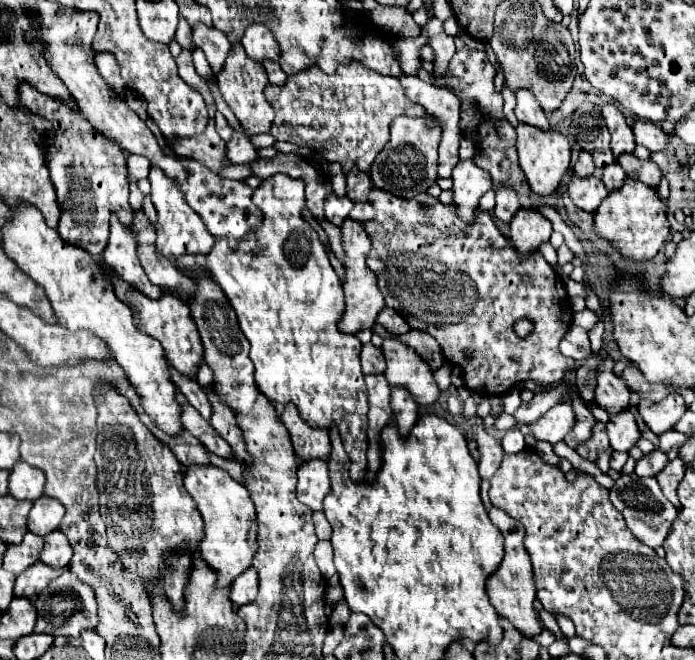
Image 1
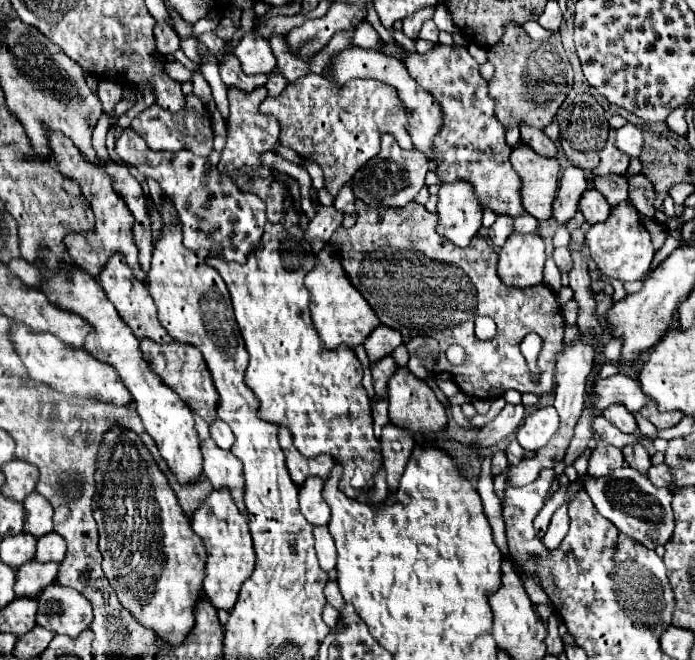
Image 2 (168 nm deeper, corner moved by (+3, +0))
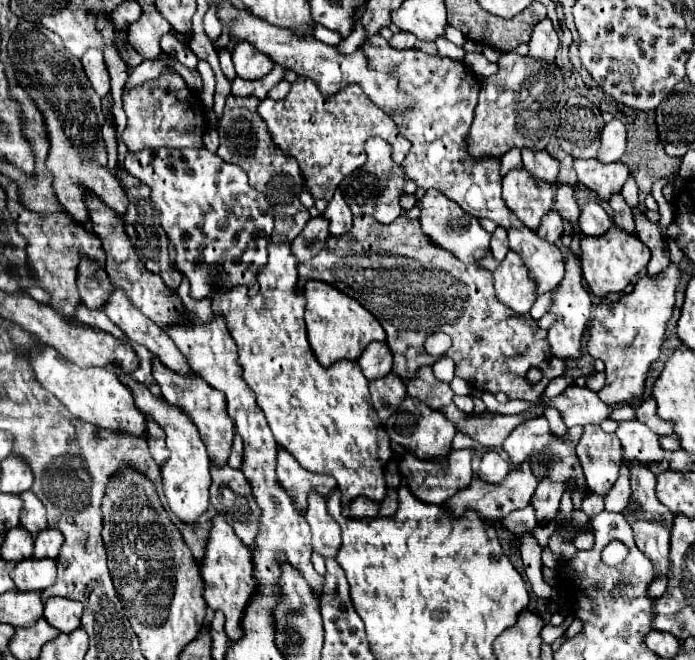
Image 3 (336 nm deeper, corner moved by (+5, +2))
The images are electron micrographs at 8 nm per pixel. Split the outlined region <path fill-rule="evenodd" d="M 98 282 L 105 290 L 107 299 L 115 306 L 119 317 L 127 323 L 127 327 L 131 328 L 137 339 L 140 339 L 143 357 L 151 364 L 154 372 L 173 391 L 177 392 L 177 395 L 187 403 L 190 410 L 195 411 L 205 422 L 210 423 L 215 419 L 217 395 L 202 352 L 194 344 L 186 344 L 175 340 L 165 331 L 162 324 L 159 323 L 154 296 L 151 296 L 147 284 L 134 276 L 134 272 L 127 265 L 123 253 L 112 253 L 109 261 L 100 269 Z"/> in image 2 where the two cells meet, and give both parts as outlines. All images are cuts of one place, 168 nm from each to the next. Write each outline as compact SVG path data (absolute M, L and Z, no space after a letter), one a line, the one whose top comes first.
M112 253L109 261L100 269L98 282L101 284L103 290L105 290L107 299L115 306L119 317L127 323L127 327L131 328L131 331L137 336L137 339L151 338L151 340L155 340L155 342L163 345L173 341L173 337L159 323L158 309L154 296L151 296L147 284L134 276L134 272L127 265L123 253Z
M141 338L140 348L143 357L148 360L154 372L169 385L177 395L187 403L190 410L195 411L205 422L210 423L216 417L217 395L212 385L212 378L208 371L202 352L194 344L186 344L173 339L166 345L155 342L151 338Z

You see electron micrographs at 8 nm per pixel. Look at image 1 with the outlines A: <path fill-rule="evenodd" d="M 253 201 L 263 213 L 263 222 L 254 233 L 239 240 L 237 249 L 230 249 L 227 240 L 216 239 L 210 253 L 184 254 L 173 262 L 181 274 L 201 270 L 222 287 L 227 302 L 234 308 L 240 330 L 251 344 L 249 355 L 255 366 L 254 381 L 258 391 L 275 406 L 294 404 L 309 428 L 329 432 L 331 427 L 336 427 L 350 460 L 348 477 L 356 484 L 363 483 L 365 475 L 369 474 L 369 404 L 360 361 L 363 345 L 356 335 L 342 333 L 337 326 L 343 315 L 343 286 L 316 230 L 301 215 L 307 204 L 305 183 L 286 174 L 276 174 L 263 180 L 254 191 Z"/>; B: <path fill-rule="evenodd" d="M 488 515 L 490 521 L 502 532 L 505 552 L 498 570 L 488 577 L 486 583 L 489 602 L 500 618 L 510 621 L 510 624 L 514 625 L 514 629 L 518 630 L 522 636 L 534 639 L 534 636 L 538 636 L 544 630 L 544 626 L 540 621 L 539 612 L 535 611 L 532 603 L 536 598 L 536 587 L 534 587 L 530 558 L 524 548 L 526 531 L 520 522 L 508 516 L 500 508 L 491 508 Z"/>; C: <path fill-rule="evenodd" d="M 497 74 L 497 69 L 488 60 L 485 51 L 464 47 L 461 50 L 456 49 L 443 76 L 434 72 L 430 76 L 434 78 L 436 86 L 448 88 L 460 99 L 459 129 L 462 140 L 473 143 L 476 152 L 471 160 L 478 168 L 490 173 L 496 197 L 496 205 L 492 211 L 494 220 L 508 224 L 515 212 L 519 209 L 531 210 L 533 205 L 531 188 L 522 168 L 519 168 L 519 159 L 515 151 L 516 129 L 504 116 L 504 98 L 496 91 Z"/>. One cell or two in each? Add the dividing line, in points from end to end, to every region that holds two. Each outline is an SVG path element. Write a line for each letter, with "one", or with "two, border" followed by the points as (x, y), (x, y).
A: one
B: one
C: two, border (495, 189), (500, 185), (509, 187), (515, 193), (521, 208)

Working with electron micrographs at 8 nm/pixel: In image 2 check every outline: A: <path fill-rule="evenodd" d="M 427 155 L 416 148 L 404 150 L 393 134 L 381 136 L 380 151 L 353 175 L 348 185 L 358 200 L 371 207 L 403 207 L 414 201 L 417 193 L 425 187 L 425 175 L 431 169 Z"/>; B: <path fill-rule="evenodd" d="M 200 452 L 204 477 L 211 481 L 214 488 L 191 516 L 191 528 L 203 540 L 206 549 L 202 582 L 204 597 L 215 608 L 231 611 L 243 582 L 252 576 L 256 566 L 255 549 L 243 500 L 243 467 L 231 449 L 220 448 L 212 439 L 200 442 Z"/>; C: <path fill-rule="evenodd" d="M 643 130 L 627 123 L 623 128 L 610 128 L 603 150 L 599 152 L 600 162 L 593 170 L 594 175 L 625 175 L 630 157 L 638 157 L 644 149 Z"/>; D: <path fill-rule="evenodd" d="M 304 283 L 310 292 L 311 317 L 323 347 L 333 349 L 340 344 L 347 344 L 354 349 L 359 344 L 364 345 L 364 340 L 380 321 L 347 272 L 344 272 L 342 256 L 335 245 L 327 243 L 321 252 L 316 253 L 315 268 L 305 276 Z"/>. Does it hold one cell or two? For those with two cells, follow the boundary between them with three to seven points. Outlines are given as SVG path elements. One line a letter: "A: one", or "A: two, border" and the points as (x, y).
A: one
B: two, border (214, 489), (226, 486), (230, 490), (230, 496), (234, 503), (245, 514)
C: two, border (616, 130), (615, 144), (630, 156)
D: one

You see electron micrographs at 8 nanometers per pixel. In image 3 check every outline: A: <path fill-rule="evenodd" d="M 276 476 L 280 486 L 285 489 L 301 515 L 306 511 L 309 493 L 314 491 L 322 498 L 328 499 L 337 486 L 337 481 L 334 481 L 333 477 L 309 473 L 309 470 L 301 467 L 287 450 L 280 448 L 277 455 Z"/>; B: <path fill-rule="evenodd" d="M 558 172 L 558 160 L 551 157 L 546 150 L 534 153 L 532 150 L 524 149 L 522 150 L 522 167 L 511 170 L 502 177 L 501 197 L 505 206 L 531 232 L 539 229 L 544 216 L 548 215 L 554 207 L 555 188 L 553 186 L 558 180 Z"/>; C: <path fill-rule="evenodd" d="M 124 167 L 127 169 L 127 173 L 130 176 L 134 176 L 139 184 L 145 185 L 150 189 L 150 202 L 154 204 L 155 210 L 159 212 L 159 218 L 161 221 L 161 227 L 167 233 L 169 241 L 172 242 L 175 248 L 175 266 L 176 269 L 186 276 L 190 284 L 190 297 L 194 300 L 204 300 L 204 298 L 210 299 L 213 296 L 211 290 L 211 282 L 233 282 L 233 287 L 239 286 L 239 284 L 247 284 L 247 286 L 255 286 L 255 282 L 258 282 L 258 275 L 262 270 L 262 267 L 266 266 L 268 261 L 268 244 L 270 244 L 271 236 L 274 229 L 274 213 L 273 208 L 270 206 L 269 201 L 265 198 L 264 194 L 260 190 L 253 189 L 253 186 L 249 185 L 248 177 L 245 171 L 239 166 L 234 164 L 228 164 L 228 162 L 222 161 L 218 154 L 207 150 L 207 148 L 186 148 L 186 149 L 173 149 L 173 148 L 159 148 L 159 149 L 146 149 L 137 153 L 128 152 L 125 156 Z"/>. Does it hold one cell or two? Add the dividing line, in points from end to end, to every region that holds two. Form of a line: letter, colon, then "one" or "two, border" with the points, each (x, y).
A: one
B: two, border (522, 166), (531, 176), (544, 184), (552, 186)
C: one

